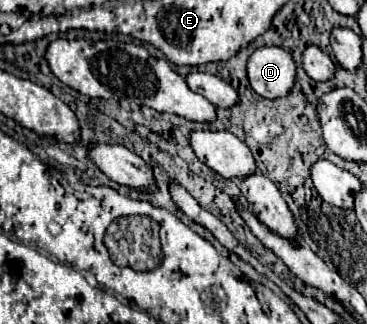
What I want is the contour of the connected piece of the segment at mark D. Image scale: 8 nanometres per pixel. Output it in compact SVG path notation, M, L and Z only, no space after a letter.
M262 46L248 60L248 80L262 98L288 96L296 80L296 64L286 50Z

